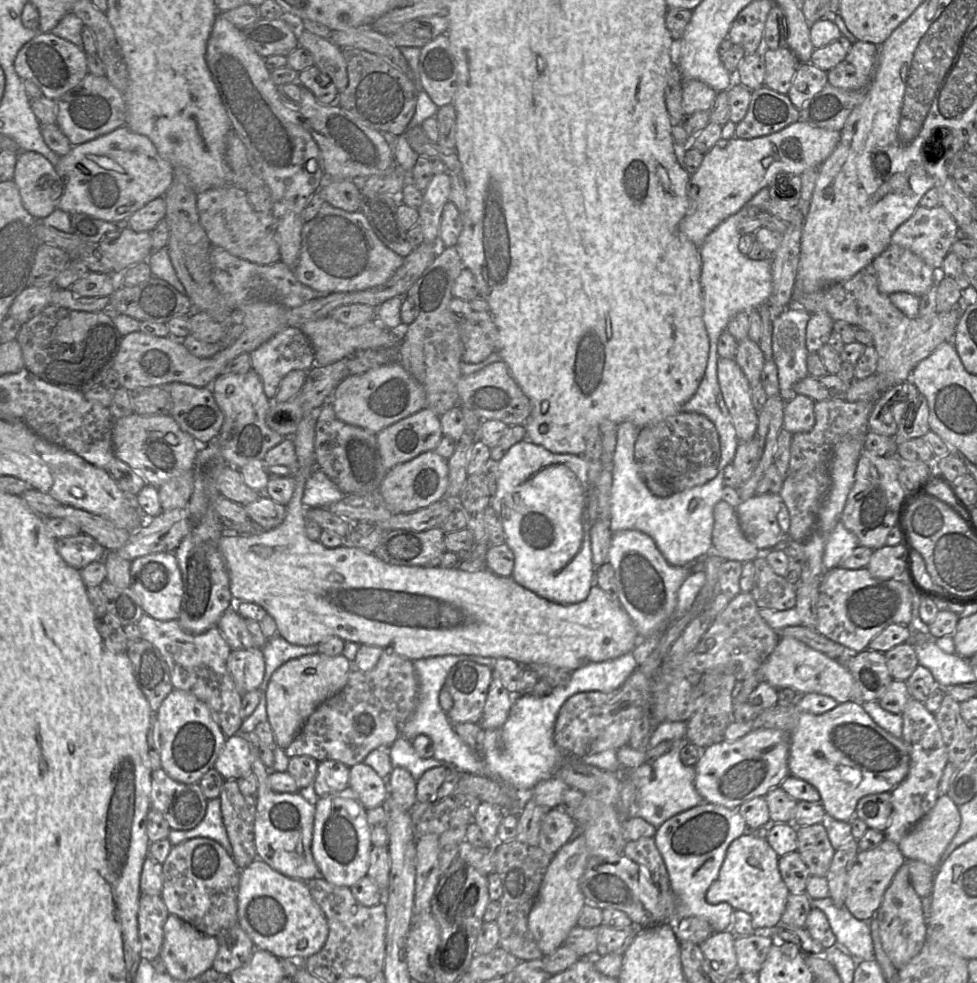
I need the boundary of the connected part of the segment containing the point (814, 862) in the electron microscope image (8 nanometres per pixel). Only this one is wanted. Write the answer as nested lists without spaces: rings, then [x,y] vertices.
[[[818,823],[796,828],[796,851],[807,866],[810,876],[825,877],[835,853],[825,827]]]

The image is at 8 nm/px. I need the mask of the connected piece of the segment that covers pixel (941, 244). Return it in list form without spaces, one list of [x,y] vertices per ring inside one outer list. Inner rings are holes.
[[[942,205],[933,208],[918,206],[913,215],[893,232],[891,244],[909,249],[926,264],[940,270],[945,256],[959,237],[960,229],[956,221]]]

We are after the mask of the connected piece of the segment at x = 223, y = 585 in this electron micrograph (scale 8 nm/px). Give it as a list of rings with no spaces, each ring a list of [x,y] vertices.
[[[216,440],[200,447],[193,467],[193,492],[186,506],[192,527],[174,552],[184,585],[178,621],[186,632],[195,635],[217,626],[222,614],[229,608],[234,608],[236,603],[230,591],[230,578],[219,547],[221,537],[227,532],[214,508],[215,500],[220,495],[217,479],[226,466],[228,463]]]

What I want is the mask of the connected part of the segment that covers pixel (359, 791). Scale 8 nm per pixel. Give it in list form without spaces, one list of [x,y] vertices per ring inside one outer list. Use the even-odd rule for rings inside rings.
[[[364,763],[350,767],[349,787],[357,794],[366,810],[382,806],[389,796],[389,787],[386,779],[378,776],[374,769]]]

